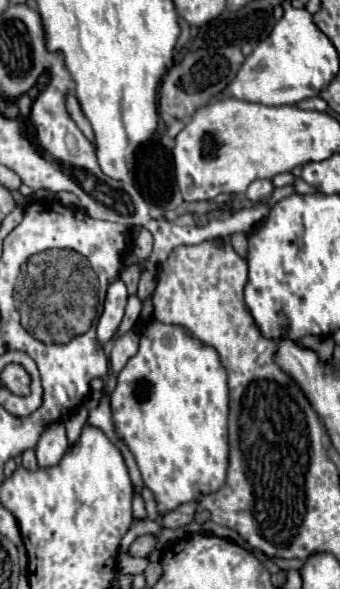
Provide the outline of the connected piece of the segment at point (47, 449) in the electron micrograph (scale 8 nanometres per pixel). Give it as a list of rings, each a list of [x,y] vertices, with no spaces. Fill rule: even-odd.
[[[50,423],[44,433],[40,435],[40,441],[36,445],[36,457],[40,467],[52,467],[56,465],[64,451],[68,449],[68,437],[62,423]]]

